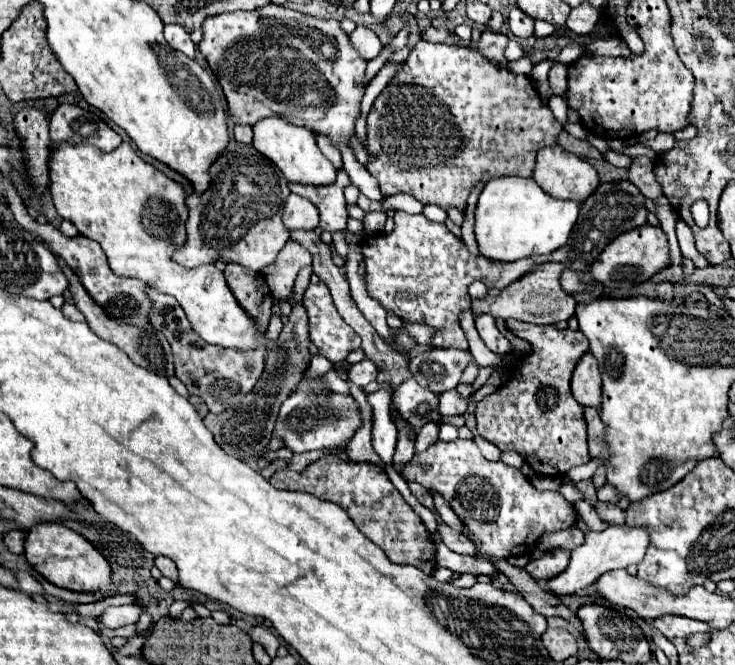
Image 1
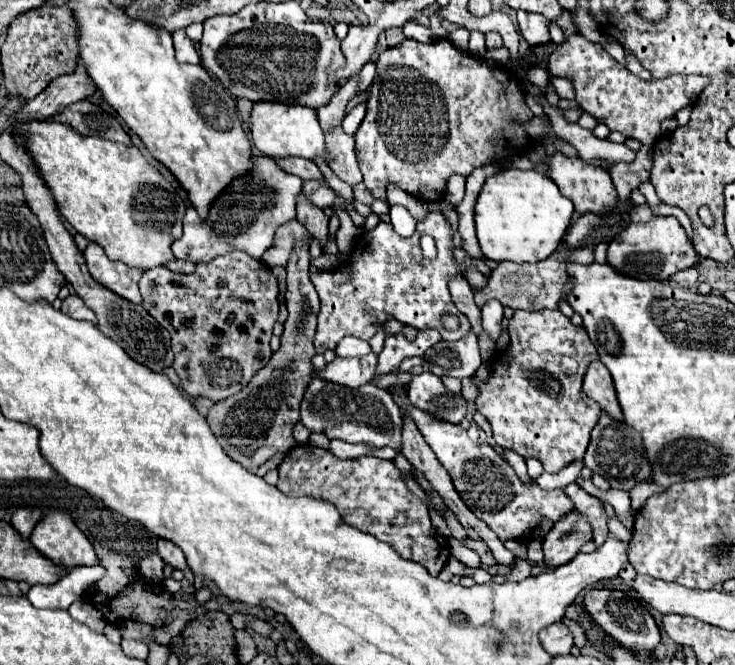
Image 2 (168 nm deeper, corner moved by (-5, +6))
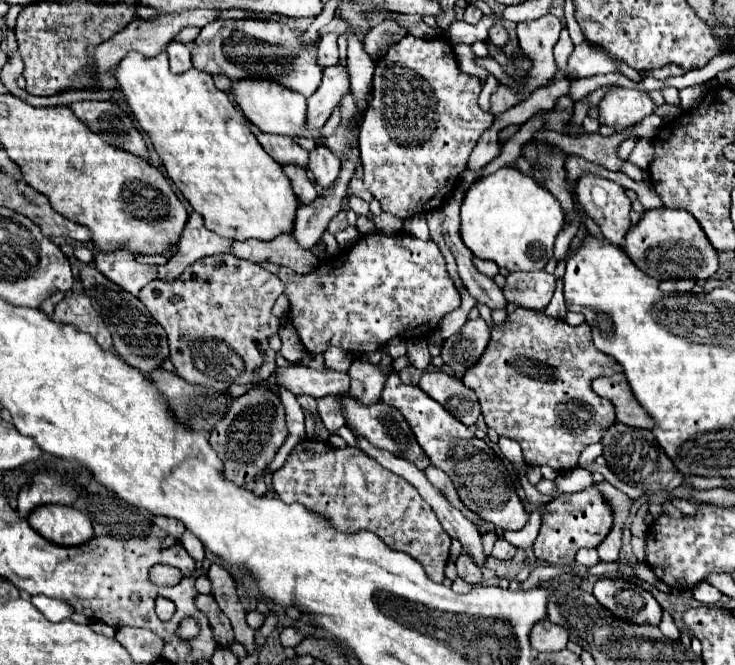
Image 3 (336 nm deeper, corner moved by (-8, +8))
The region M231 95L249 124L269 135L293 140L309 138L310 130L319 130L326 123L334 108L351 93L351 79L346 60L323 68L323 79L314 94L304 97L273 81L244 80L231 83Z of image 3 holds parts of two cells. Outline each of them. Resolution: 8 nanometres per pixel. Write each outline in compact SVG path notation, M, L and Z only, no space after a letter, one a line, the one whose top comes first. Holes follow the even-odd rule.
M346 60L323 68L323 79L314 94L307 97L307 122L310 130L319 130L334 108L351 93L351 79Z
M244 80L231 83L231 95L249 124L269 135L293 140L309 138L307 122L307 98L273 81Z

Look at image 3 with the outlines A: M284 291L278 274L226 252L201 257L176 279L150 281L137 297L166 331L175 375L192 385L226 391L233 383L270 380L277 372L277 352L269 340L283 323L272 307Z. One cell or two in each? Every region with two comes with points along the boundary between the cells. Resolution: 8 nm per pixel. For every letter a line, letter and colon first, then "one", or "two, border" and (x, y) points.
A: one

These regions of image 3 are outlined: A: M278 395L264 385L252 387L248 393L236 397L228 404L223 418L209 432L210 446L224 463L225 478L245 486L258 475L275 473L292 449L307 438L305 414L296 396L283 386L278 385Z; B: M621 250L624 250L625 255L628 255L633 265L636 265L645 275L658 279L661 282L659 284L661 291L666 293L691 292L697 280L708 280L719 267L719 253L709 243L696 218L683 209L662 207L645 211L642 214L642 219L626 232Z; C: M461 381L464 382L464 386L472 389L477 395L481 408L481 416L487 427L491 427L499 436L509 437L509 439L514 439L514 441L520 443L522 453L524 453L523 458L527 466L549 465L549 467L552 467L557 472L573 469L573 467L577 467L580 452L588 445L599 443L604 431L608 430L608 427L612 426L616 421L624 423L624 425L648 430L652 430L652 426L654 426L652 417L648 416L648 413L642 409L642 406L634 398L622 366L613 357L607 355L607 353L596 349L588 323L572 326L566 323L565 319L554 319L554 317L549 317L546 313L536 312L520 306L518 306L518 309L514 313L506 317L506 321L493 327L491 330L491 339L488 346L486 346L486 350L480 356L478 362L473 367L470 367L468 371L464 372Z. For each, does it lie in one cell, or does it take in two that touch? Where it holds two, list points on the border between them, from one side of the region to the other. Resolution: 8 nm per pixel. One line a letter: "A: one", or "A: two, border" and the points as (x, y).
A: two, border (278, 394), (285, 413), (287, 435), (271, 459), (271, 462), (261, 474)
B: two, border (696, 280), (692, 278), (678, 278), (660, 281)
C: two, border (622, 372), (600, 375), (590, 384), (598, 395), (611, 402), (616, 420)

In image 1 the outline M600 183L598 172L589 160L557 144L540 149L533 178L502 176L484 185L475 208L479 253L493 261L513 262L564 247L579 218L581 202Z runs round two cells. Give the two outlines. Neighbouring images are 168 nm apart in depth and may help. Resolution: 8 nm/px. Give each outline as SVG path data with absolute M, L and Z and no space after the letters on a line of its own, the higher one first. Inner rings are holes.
M560 145L546 146L538 151L533 171L533 179L555 199L585 201L601 183L598 172L589 160L566 151Z
M495 177L484 185L475 208L479 253L487 259L503 262L552 253L568 242L580 208L581 202L548 195L533 178Z

